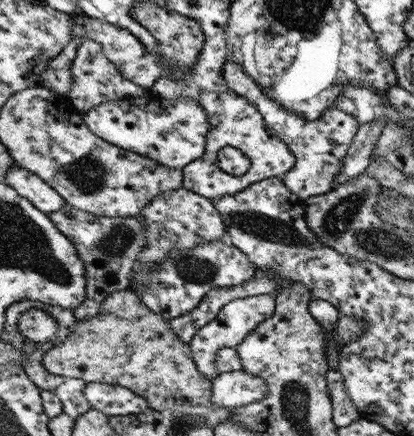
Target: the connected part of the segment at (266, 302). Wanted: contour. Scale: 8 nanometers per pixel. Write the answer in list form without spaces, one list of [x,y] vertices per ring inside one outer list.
[[[273,294],[249,296],[226,304],[225,307],[221,308],[221,313],[212,322],[202,327],[190,342],[193,360],[196,362],[197,368],[204,376],[213,381],[220,374],[216,363],[217,352],[224,347],[236,348],[250,331],[253,331],[260,323],[274,315],[276,310],[277,301]]]

